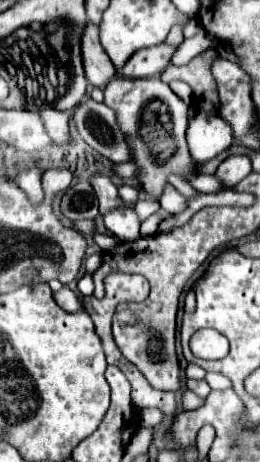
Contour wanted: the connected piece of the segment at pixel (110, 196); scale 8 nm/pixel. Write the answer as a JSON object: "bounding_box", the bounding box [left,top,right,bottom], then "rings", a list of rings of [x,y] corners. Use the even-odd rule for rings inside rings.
{"bounding_box":[89,173,123,213],"rings":[[[95,173],[91,179],[89,179],[91,187],[95,189],[97,197],[99,197],[99,209],[101,213],[105,213],[105,209],[113,209],[117,205],[123,205],[123,201],[119,199],[117,195],[117,187],[115,183],[109,179],[109,175],[101,175],[101,173]]]}

